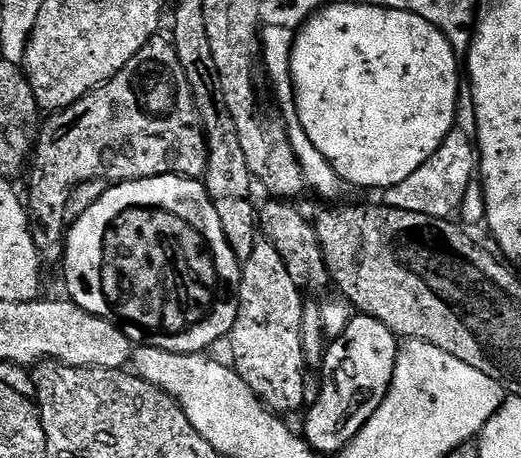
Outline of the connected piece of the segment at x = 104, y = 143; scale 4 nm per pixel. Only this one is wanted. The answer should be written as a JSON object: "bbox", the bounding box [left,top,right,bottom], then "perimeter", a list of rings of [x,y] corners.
{"bbox":[28,38,206,261],"perimeter":[[[162,38],[149,39],[144,49],[140,49],[140,53],[136,53],[136,57],[132,57],[132,61],[128,61],[128,65],[124,65],[116,77],[101,87],[95,87],[72,106],[51,114],[47,118],[50,120],[41,124],[32,152],[32,166],[28,171],[30,232],[39,259],[49,261],[63,258],[66,202],[76,185],[93,179],[125,181],[157,175],[182,175],[186,179],[201,180],[205,176],[206,134],[202,132],[192,89],[188,89],[188,77],[184,77],[184,69],[180,65],[180,57],[176,57],[173,42],[169,38]]]}

